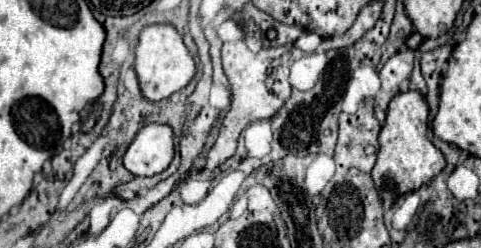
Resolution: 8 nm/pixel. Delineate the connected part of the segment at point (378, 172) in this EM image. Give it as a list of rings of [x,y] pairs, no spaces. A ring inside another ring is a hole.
[[[405,91],[391,99],[387,109],[387,119],[379,133],[379,153],[377,163],[371,171],[373,183],[381,199],[397,199],[405,193],[417,191],[437,177],[445,167],[443,153],[427,139],[427,117],[429,107],[419,91]]]

